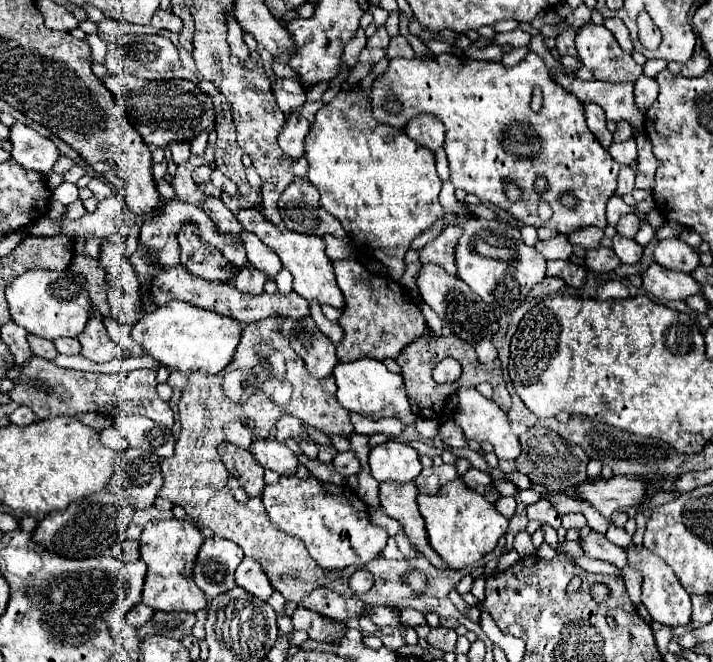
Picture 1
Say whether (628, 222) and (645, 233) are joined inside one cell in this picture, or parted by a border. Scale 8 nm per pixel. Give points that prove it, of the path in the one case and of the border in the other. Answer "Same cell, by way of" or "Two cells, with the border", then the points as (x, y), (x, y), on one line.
Two cells, with the border (635, 239), (635, 235), (638, 233), (638, 230), (640, 230), (641, 221)

